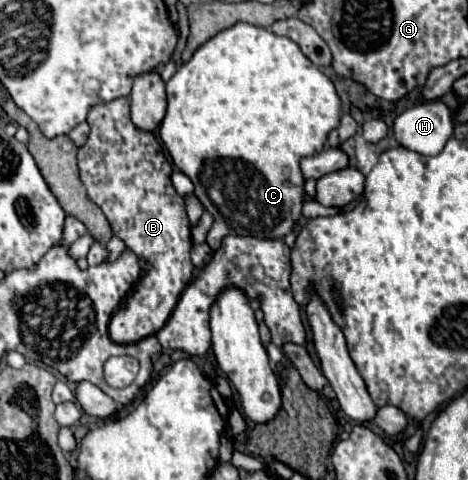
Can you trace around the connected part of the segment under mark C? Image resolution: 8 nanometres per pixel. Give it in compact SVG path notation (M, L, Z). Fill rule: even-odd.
M236 24L232 28L226 28L212 36L208 42L204 42L194 56L184 62L176 74L166 82L168 92L168 112L164 120L160 122L160 138L170 152L174 164L178 170L182 170L192 182L194 182L194 194L202 202L202 206L214 216L214 224L206 236L206 242L212 250L216 250L226 234L240 234L240 236L256 236L256 238L284 238L294 222L300 218L300 208L304 200L304 178L300 172L300 158L314 156L324 148L324 142L328 138L328 132L338 126L340 122L340 98L334 90L334 84L328 76L324 76L294 44L290 38L276 36L266 28L254 28L252 24Z

